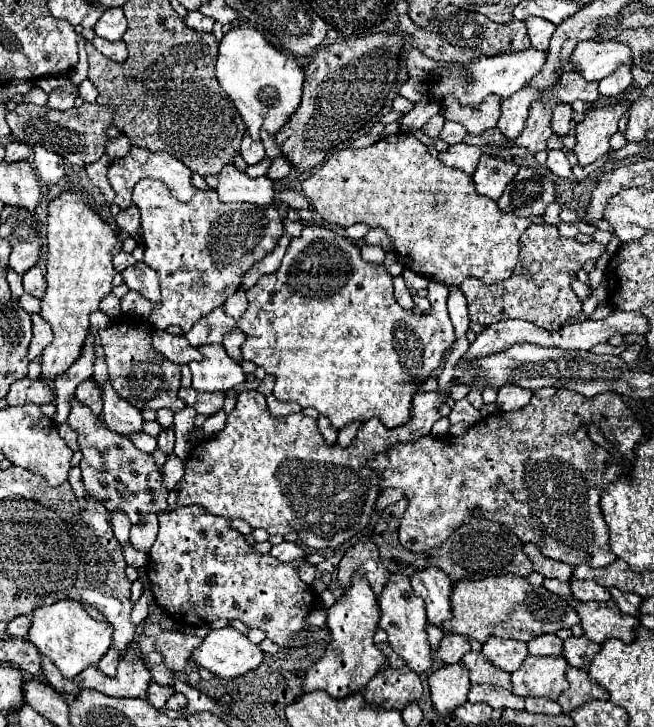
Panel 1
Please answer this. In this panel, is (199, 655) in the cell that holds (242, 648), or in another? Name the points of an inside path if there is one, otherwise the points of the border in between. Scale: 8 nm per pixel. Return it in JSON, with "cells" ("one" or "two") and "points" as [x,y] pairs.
{"cells":"one","points":[[239,644]]}

